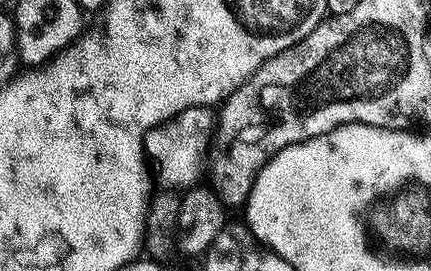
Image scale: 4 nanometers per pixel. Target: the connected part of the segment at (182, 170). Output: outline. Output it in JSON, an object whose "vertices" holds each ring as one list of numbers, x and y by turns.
{"vertices":[[205,106,185,108,177,117,157,124,143,138,143,152,153,167,156,179,164,182,164,187,191,188,196,185,199,173,204,173,205,159,209,154,209,147,213,142,213,135,217,125,217,114,214,109]]}

